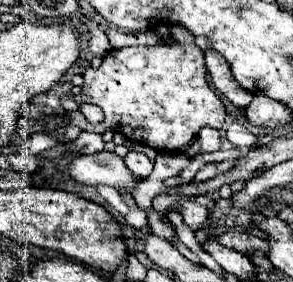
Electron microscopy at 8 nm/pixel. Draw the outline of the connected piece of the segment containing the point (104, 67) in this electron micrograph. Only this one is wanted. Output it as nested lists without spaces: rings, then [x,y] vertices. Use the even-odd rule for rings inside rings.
[[[173,26],[173,42],[169,42],[169,44],[159,44],[159,46],[151,46],[151,48],[125,46],[119,50],[111,50],[103,58],[103,64],[99,68],[87,68],[83,72],[83,78],[85,78],[83,94],[77,96],[77,106],[95,104],[103,110],[105,120],[99,124],[89,124],[85,120],[85,116],[81,114],[81,110],[77,108],[75,112],[71,112],[71,116],[67,114],[67,122],[77,124],[81,130],[103,134],[105,128],[113,128],[117,132],[123,132],[131,140],[139,138],[139,142],[143,142],[155,150],[175,152],[175,150],[181,150],[183,146],[187,146],[203,126],[211,126],[217,130],[223,128],[225,108],[223,108],[219,96],[215,94],[215,90],[209,88],[207,70],[205,70],[205,54],[201,48],[197,48],[195,38],[187,28]]]

